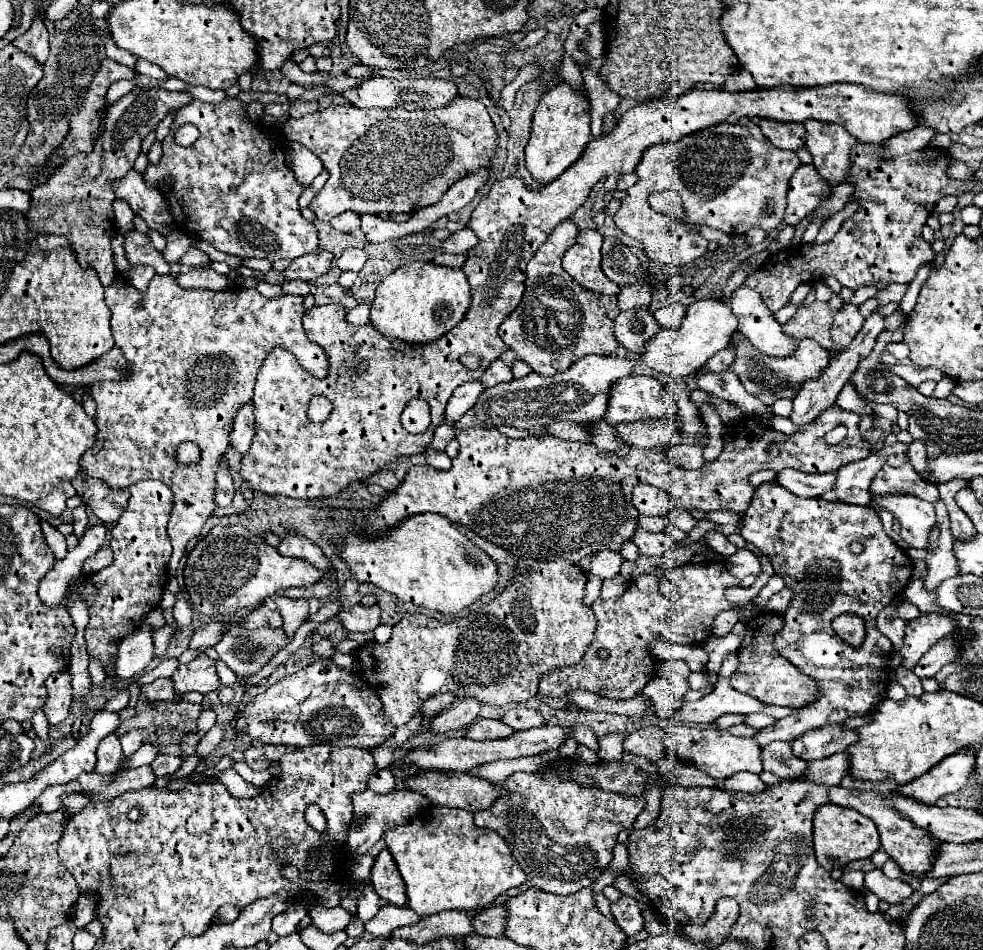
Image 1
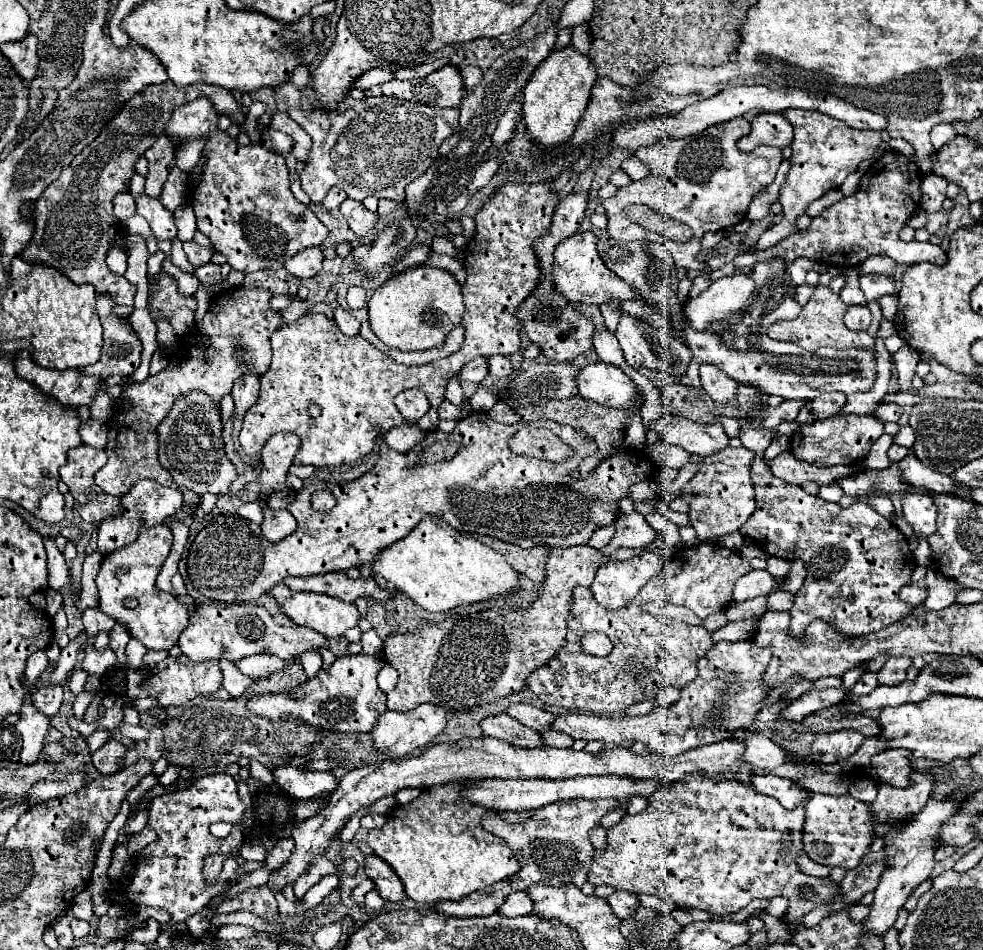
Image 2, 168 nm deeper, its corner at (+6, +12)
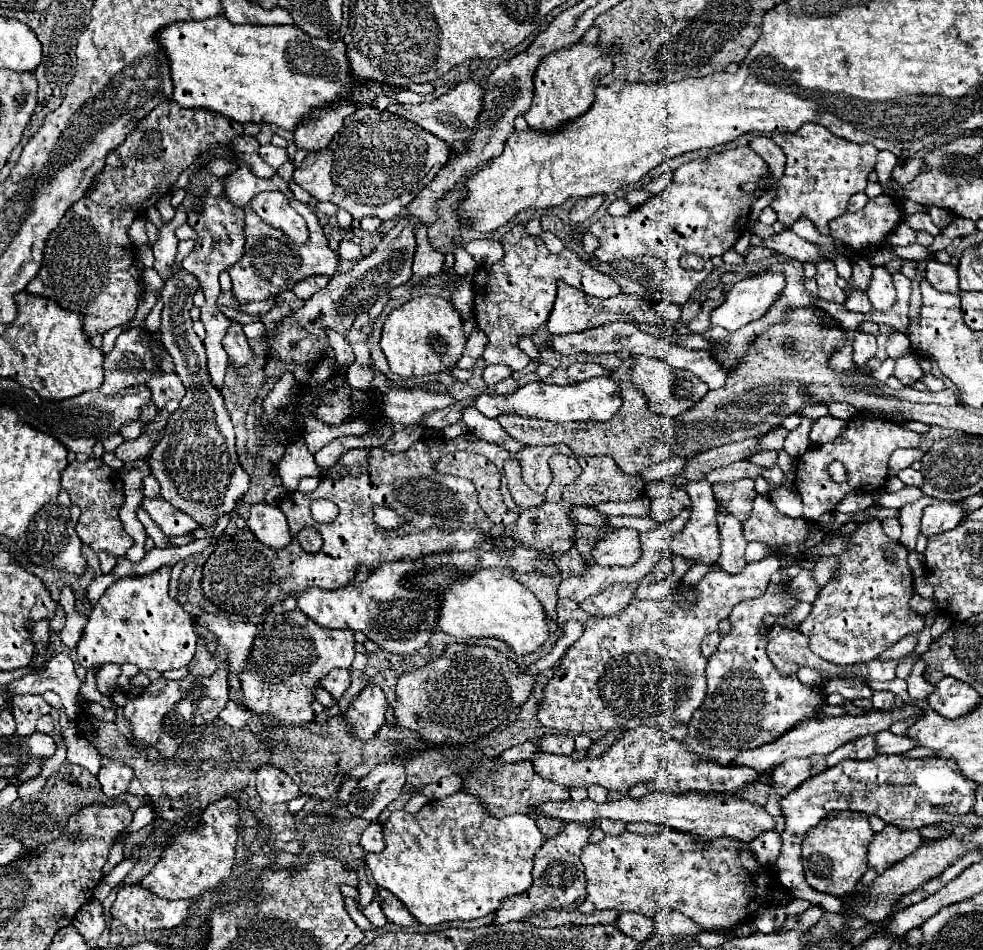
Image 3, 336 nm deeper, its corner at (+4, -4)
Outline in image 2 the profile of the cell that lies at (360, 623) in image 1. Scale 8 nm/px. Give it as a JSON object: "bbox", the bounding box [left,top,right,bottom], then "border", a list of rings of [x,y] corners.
{"bbox":[281,592,359,638],"border":[[[297,592],[287,598],[281,610],[293,624],[315,628],[327,638],[341,638],[345,630],[357,626],[359,610],[355,604],[313,592]]]}

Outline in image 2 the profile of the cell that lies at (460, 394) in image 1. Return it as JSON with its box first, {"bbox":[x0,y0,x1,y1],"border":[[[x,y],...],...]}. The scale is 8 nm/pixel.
{"bbox":[459,356,489,382],"border":[[[479,356],[477,360],[471,360],[469,364],[465,364],[459,372],[459,380],[461,382],[481,382],[489,372],[489,362],[487,360],[489,358]]]}

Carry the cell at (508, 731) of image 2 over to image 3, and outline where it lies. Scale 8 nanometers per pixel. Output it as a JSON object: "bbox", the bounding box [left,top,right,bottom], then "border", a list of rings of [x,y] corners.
{"bbox":[531,726,757,794],"border":[[[639,726],[629,730],[623,738],[619,738],[601,758],[597,760],[573,760],[571,756],[559,756],[549,752],[535,752],[531,756],[533,770],[547,780],[553,780],[559,786],[589,786],[601,784],[607,790],[623,790],[637,782],[651,784],[651,790],[657,792],[705,792],[705,794],[737,794],[747,784],[757,780],[755,770],[747,766],[721,766],[713,760],[699,758],[693,752],[685,752],[681,742],[665,736],[661,730]]]}

